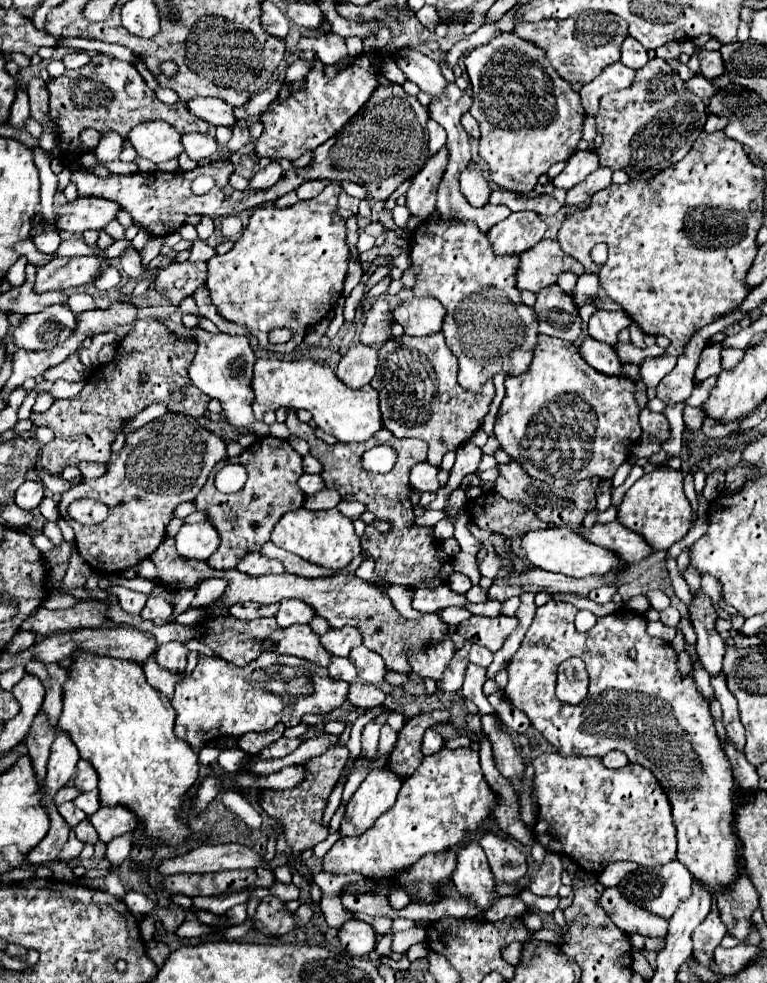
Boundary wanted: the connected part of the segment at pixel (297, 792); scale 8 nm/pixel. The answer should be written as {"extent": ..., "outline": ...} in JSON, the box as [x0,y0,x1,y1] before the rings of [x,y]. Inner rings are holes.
{"extent":[260,746,348,858],"outline":[[[332,746],[332,748],[328,748],[326,754],[306,762],[308,774],[306,774],[306,780],[298,788],[284,790],[284,792],[276,792],[276,790],[262,792],[260,806],[264,812],[268,812],[272,818],[276,818],[276,824],[282,828],[286,842],[292,850],[292,856],[298,858],[308,848],[314,848],[316,844],[326,840],[330,826],[324,826],[322,816],[324,816],[324,810],[328,806],[328,796],[334,790],[334,786],[342,774],[346,758],[348,758],[346,746]]]}

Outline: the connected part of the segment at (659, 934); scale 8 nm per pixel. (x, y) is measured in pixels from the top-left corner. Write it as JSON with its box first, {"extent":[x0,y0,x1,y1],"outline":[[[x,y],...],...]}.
{"extent":[600,888,668,940],"outline":[[[606,888],[600,898],[602,908],[606,908],[612,922],[626,934],[642,934],[646,938],[664,940],[668,936],[668,920],[646,912],[622,898],[618,888]]]}

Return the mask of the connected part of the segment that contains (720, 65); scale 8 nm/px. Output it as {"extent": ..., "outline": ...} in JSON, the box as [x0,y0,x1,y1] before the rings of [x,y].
{"extent":[698,50,724,80],"outline":[[[702,50],[698,54],[698,58],[700,58],[700,72],[704,74],[704,78],[714,80],[714,78],[718,78],[718,76],[724,74],[724,62],[722,62],[720,52]]]}

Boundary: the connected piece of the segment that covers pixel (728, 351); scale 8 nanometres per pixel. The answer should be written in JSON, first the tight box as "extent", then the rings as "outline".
{"extent":[722,348,742,370],"outline":[[[722,348],[722,368],[732,370],[742,360],[742,350],[736,348]]]}

